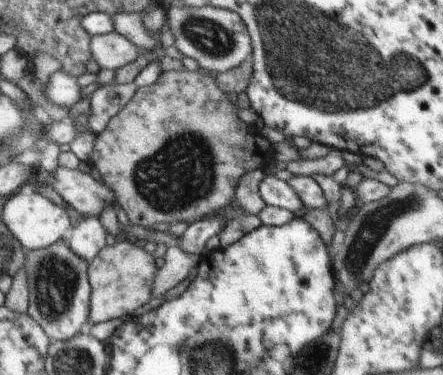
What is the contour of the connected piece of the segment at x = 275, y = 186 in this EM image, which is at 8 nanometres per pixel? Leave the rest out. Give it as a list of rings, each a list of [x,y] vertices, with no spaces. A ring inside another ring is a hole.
[[[265,176],[260,184],[260,196],[267,205],[286,208],[290,212],[300,210],[303,204],[288,182],[272,176]]]

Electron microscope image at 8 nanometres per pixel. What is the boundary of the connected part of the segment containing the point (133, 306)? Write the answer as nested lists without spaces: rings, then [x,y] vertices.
[[[119,237],[115,244],[104,245],[98,256],[88,265],[91,284],[89,326],[128,314],[134,315],[140,306],[150,302],[155,274],[154,258],[144,247],[138,247],[134,239]]]

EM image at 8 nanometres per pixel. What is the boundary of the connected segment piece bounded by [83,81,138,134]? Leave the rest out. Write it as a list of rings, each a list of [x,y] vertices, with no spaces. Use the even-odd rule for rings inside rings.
[[[135,81],[124,84],[111,82],[109,85],[95,88],[94,92],[88,96],[92,113],[83,122],[94,133],[102,132],[120,108],[130,102],[137,89]]]

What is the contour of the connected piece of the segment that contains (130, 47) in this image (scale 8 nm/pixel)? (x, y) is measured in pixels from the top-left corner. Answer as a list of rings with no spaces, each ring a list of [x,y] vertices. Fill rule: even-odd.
[[[116,31],[103,35],[92,35],[92,38],[92,56],[100,69],[115,71],[140,56],[140,48]]]

